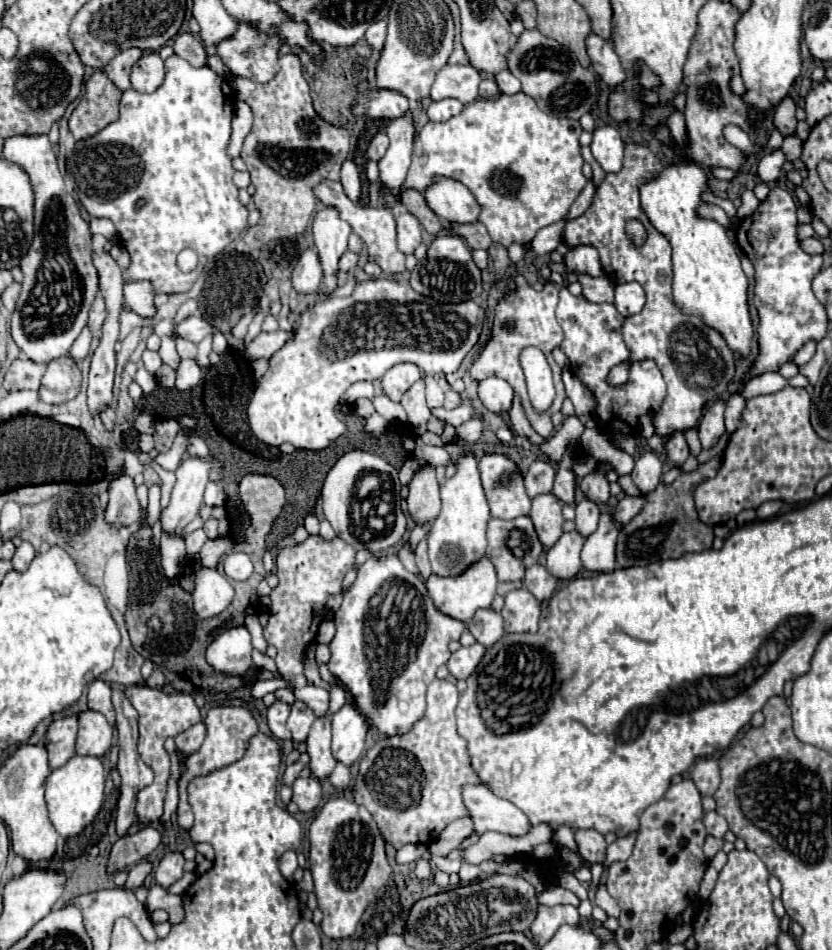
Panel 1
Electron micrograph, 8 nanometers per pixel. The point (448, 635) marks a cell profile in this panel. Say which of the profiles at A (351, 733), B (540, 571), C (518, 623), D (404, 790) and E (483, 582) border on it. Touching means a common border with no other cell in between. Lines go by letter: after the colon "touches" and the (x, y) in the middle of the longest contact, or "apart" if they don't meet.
A: touches (362, 713)
B: apart
C: apart
D: touches (417, 719)
E: touches (436, 606)

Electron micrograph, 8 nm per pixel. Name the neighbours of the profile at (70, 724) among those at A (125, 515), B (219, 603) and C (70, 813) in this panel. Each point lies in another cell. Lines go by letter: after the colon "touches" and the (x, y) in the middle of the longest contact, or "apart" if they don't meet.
A: apart
B: apart
C: touches (64, 764)

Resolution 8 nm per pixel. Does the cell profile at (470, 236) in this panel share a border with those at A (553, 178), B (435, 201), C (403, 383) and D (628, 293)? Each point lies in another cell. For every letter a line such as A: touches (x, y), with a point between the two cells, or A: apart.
A: touches (486, 229)
B: touches (464, 223)
C: apart
D: apart

